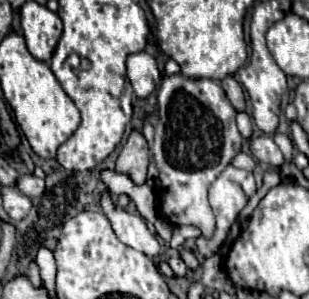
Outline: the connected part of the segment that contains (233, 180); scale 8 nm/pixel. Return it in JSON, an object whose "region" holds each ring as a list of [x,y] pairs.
{"region":[[[228,165],[210,187],[210,207],[216,215],[216,233],[212,239],[196,239],[196,251],[202,257],[212,257],[224,243],[238,213],[256,193],[254,175],[250,171]]]}

